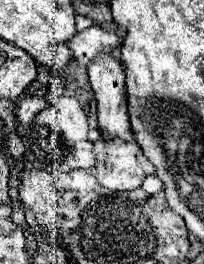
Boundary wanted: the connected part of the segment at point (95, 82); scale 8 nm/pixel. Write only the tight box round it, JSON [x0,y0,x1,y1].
[88,54,134,142]

